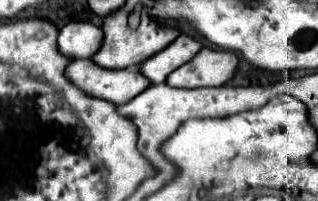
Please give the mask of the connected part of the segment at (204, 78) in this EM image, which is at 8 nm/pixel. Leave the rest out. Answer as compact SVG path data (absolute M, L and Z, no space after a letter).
M203 48L191 62L171 72L167 76L167 84L177 88L223 86L233 78L237 66L239 66L239 58L235 52Z

